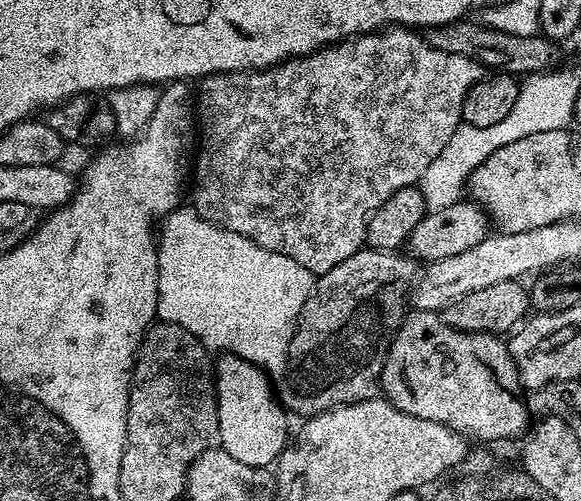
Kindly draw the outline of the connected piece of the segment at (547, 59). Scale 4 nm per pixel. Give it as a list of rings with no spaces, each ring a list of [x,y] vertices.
[[[467,17],[448,25],[429,28],[424,35],[426,43],[444,53],[456,53],[460,57],[475,59],[483,68],[497,69],[515,77],[549,71],[559,62],[558,55],[554,52],[555,44],[541,33],[532,37],[512,37],[510,33],[500,33],[500,29],[492,29],[481,21],[473,23],[472,20]]]

